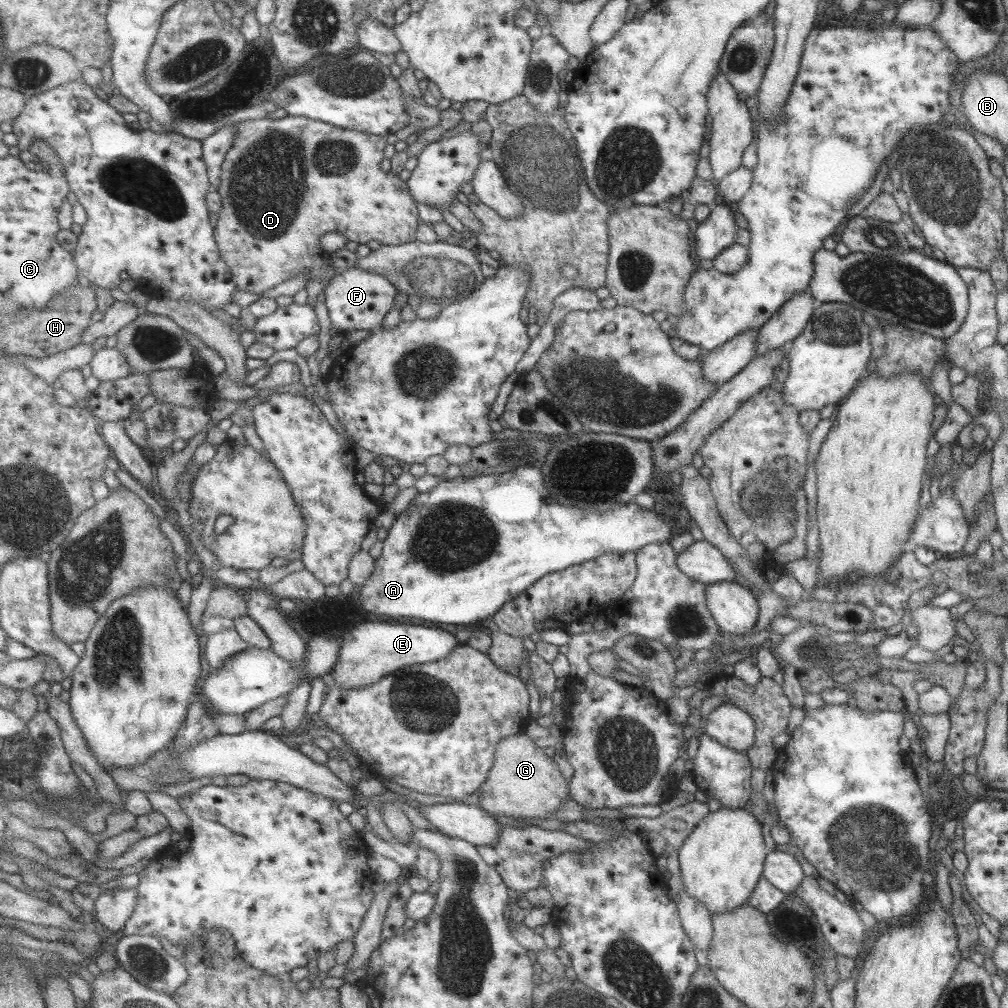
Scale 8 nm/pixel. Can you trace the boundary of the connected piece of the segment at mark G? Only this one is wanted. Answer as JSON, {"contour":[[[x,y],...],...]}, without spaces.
{"contour":[[[522,729],[498,744],[495,766],[481,786],[477,804],[483,810],[501,818],[510,816],[515,819],[551,819],[552,814],[571,799],[570,786],[571,780],[565,779],[553,758],[547,756],[544,748],[537,746]]]}

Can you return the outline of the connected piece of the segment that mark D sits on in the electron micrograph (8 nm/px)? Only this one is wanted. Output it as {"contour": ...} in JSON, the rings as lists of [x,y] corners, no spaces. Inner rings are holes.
{"contour":[[[287,115],[278,119],[265,117],[238,123],[238,135],[235,137],[231,150],[227,153],[223,164],[223,176],[220,178],[221,184],[218,186],[218,191],[222,196],[222,209],[214,229],[222,257],[227,261],[228,267],[234,276],[234,281],[239,285],[239,288],[247,292],[264,295],[264,292],[275,288],[277,284],[281,284],[285,280],[291,280],[291,278],[295,278],[297,274],[301,273],[308,274],[307,281],[322,279],[325,286],[327,286],[336,274],[336,268],[329,260],[329,253],[319,243],[319,238],[327,232],[337,231],[344,235],[347,240],[358,244],[376,240],[383,245],[393,246],[419,240],[418,228],[421,220],[418,202],[411,196],[407,181],[401,180],[399,176],[392,172],[385,172],[381,168],[381,162],[385,160],[385,146],[387,146],[387,136],[343,128],[306,116]]]}

